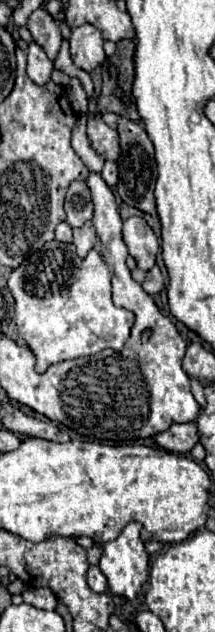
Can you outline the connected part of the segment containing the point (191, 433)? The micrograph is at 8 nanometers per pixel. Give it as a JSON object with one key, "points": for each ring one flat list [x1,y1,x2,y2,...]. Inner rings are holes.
{"points":[[195,422,185,424,171,424,165,432,155,436,157,446,177,452,177,454,189,454,191,448,199,442,199,428]]}

